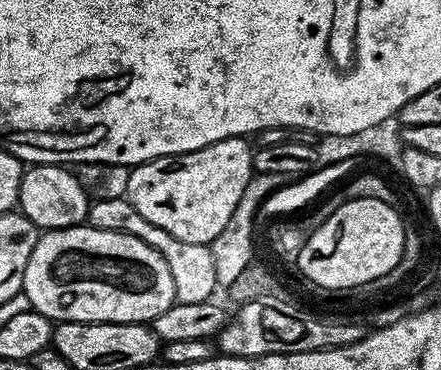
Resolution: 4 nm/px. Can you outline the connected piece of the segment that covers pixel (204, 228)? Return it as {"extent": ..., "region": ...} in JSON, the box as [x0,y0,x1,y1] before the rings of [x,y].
{"extent":[126,137,255,244],"region":[[[245,137],[225,138],[187,154],[169,154],[133,167],[126,197],[144,220],[152,220],[156,228],[164,228],[176,240],[209,244],[232,220],[232,212],[255,173],[251,143]]]}

